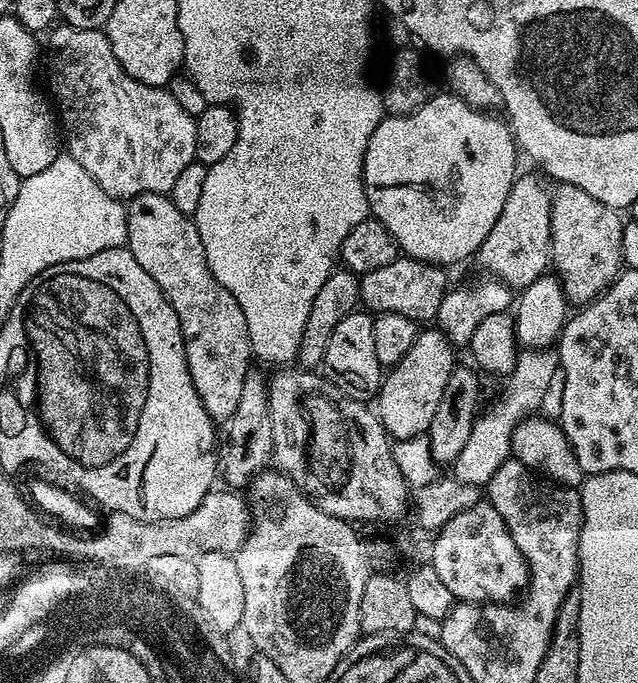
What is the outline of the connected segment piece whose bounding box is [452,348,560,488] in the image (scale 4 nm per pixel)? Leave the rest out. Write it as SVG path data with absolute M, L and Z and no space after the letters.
M555 349L526 350L517 355L515 369L507 377L508 387L505 388L500 402L494 403L488 410L486 408L477 415L465 449L458 454L452 465L452 476L455 480L479 488L488 484L494 471L511 455L513 431L521 420L527 419L539 409L537 407L543 402L555 376L557 379L559 369L560 356Z

